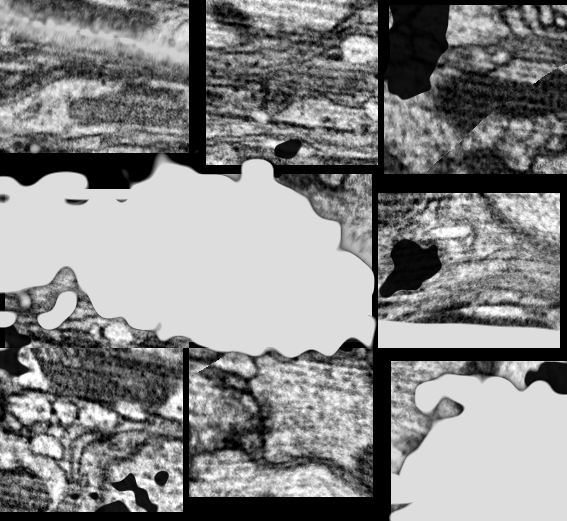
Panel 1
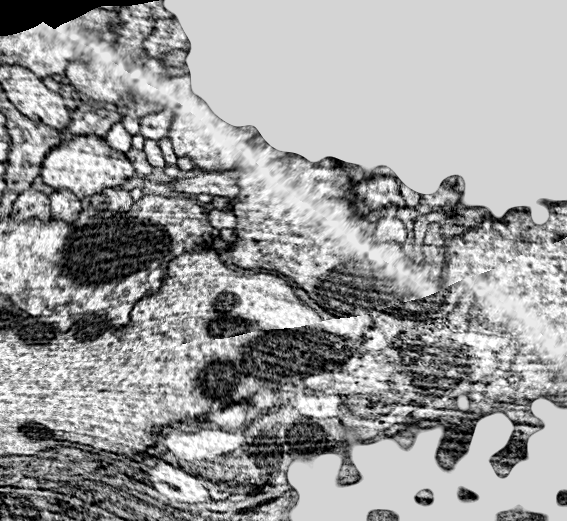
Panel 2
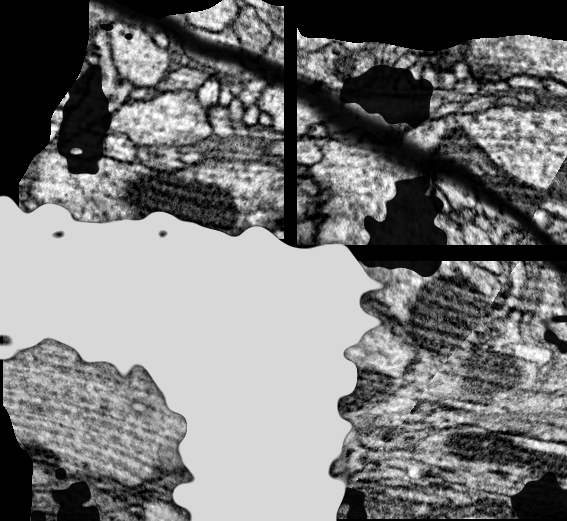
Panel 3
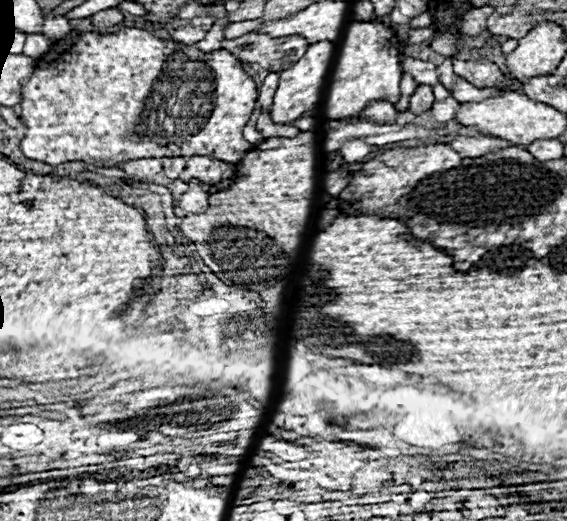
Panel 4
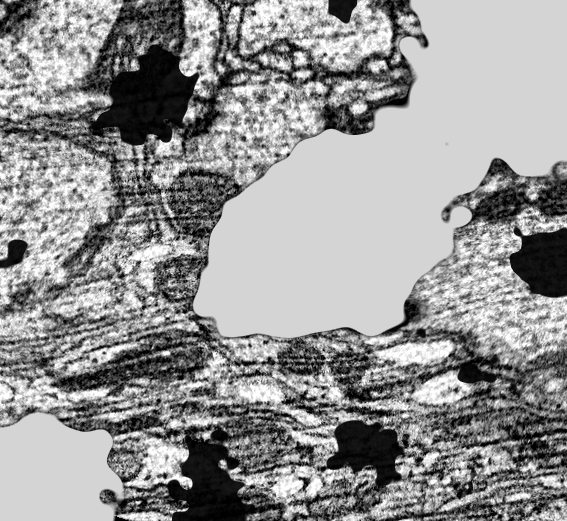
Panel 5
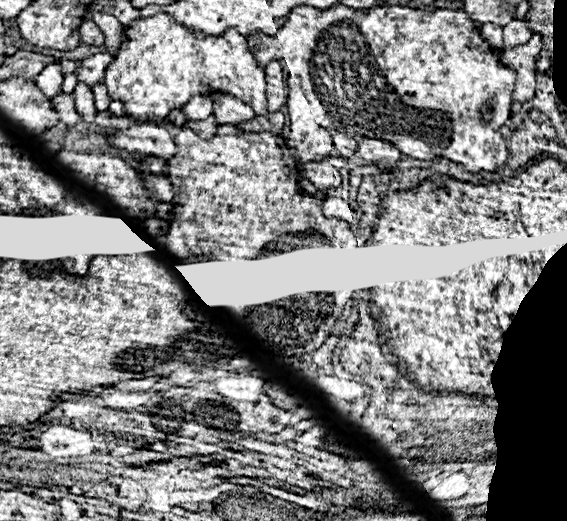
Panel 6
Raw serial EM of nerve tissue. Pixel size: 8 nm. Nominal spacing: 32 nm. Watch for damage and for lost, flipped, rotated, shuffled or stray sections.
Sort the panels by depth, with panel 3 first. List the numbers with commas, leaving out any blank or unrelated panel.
3, 1, 6, 2, 5, 4

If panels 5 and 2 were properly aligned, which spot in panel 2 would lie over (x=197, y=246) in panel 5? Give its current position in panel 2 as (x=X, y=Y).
(x=418, y=332)

